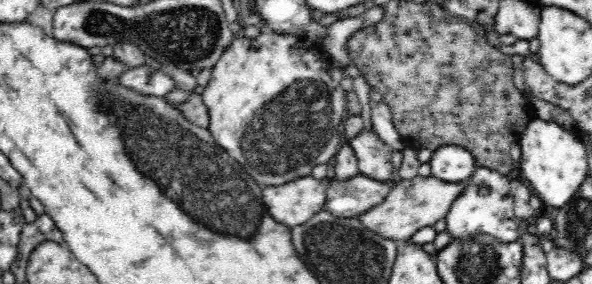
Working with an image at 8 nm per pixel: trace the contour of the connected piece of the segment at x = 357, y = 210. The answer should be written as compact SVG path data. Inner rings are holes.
M357 174L347 181L331 181L327 187L327 211L335 217L355 218L379 205L392 188L384 182Z

